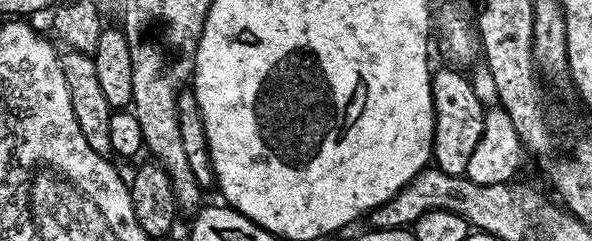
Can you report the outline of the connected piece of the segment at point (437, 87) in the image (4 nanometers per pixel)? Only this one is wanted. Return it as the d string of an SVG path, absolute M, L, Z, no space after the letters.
M436 68L431 74L431 94L433 95L433 111L435 126L433 127L433 143L431 159L434 168L445 171L445 175L464 176L469 167L469 158L481 139L481 131L485 127L485 104L479 98L477 90L463 73L455 69Z

